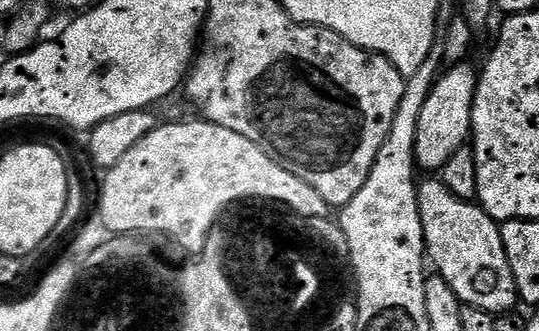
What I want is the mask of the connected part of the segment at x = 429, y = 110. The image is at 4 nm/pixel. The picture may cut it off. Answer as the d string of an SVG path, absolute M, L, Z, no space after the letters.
M466 61L453 66L438 78L437 84L431 89L431 97L427 97L427 105L423 105L423 113L419 113L419 133L415 133L415 157L417 166L422 172L437 173L443 165L447 165L447 157L460 147L470 142L473 129L473 102L477 92L479 78L478 68L472 67L472 62Z

